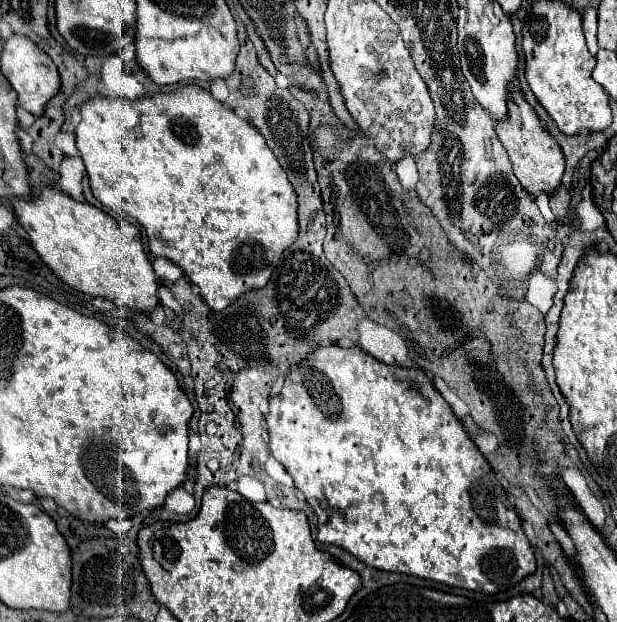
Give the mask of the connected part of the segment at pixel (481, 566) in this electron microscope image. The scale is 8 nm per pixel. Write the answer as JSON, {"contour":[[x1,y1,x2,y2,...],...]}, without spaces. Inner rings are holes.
{"contour":[[338,344,318,346,316,352,306,358,306,362,298,364,286,374,284,388,278,396,270,398,270,410,264,416,264,420,268,424,268,434,270,434,270,454,286,468,286,472,294,480,294,486,304,492,308,504,312,506,318,504,324,508,326,518,320,516,320,522,318,522,320,542,336,544,348,550,350,554,354,554,358,560,378,570,410,574,410,576,418,576,418,578,432,580,438,584,466,588,466,590,484,592,484,594,496,594,500,590,506,590,514,586,516,582,520,582,524,576,534,572,536,568,534,550,520,526,520,518,514,506,508,502,506,492,500,488,488,460,482,456,476,442,464,430,460,418,454,414,452,406,436,390,432,378,422,368,382,364,380,360,364,352,360,346,350,346,350,348,344,348]]}

